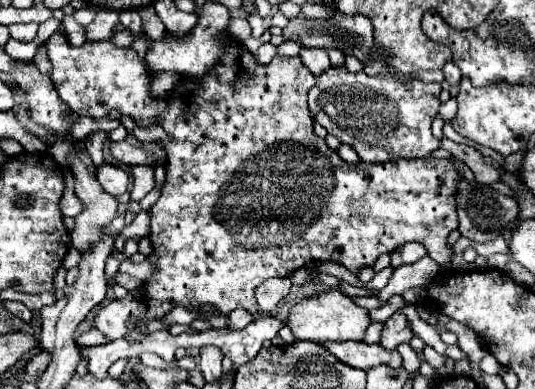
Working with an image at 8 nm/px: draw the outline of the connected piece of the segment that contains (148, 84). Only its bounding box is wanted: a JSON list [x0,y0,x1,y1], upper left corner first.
[48,31,462,341]

